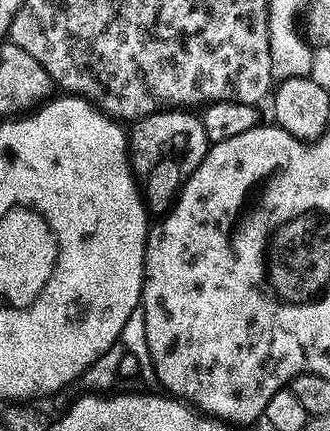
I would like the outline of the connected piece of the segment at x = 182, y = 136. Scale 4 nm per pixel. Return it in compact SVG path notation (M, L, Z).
M170 107L139 117L129 130L130 168L151 214L164 215L169 211L182 184L189 179L192 171L196 171L196 167L200 167L204 155L210 150L212 143L206 134L205 120L194 113L197 112Z

